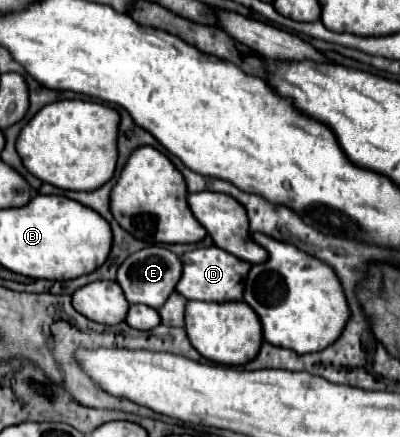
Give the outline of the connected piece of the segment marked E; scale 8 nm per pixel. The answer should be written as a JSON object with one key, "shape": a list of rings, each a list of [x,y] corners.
{"shape":[[[147,245],[145,249],[129,255],[117,271],[117,283],[125,291],[129,303],[143,303],[153,309],[159,309],[165,303],[165,297],[175,291],[177,281],[181,279],[181,259],[159,245]]]}

